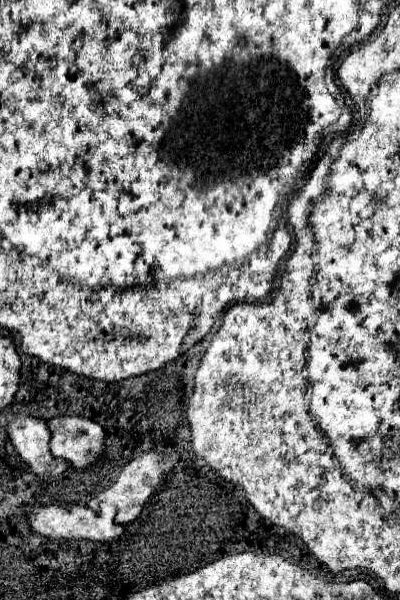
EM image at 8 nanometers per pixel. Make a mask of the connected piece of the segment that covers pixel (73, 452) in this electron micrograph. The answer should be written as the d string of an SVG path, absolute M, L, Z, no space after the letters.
M53 417L47 421L47 427L51 433L49 449L53 457L67 461L71 467L87 467L103 451L105 431L87 417Z

